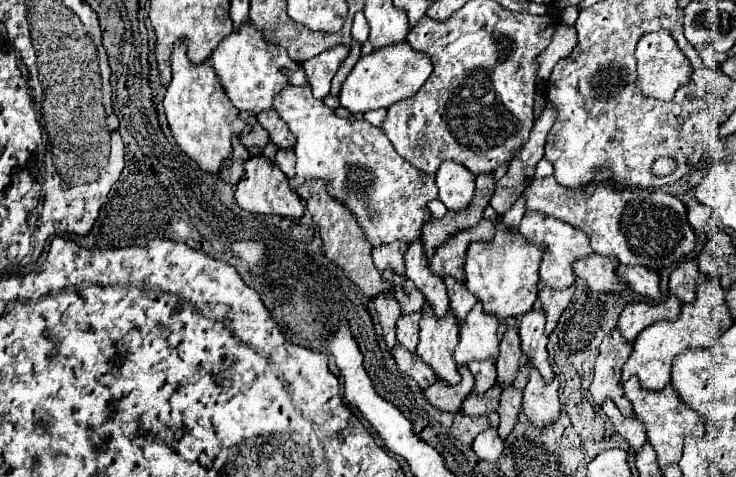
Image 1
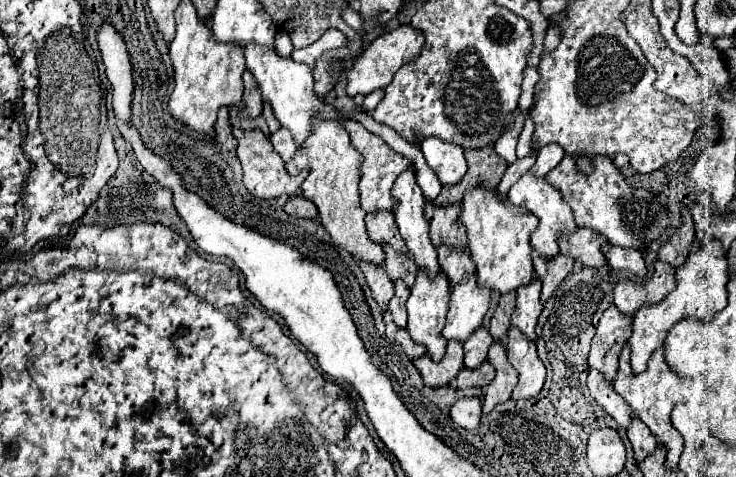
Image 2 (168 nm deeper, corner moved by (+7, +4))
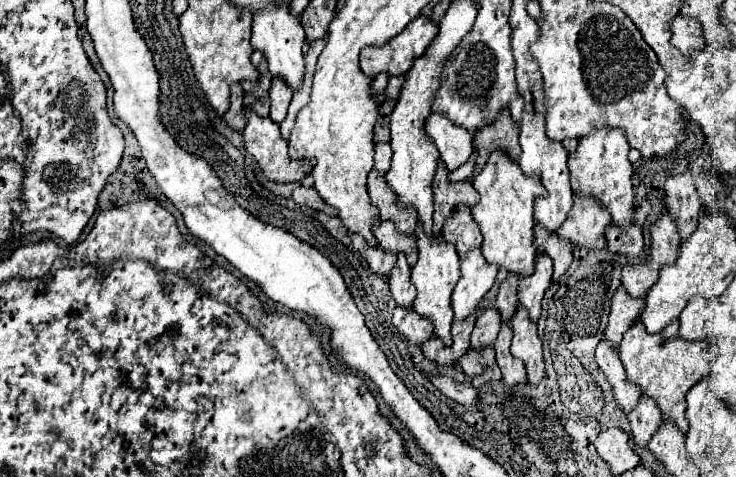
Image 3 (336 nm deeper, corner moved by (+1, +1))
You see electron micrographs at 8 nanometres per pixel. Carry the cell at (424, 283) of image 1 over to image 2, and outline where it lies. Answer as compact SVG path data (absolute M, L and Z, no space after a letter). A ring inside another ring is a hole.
M413 168L407 170L407 174L401 174L397 178L393 194L395 194L395 200L399 200L399 206L395 208L395 222L399 226L399 232L401 232L403 240L405 240L405 244L407 244L409 254L413 256L413 262L415 262L415 266L419 270L425 270L429 278L435 278L439 274L441 266L437 262L437 250L435 250L435 246L431 246L431 240L429 240L429 222L427 222L427 218L423 214L425 198L421 194L421 188L415 182L415 170Z

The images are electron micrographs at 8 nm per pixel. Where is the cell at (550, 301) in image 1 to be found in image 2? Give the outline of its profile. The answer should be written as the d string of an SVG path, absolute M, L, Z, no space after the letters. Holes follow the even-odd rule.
M533 254L533 268L535 268L537 280L543 284L541 302L545 306L545 302L551 298L551 294L557 290L557 286L573 270L573 258L563 258L559 254L551 262L543 262L543 258L539 258L539 254Z

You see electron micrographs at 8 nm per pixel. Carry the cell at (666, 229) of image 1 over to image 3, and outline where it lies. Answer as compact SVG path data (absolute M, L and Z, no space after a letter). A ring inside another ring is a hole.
M595 129L589 135L579 139L579 147L569 155L571 187L575 193L597 197L611 213L613 223L625 227L633 223L633 185L631 185L631 161L629 161L629 143L623 129Z

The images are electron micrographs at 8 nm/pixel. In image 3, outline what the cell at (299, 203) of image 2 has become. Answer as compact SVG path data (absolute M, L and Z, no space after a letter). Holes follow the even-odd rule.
M297 187L295 191L293 191L293 201L297 201L297 203L305 203L305 205L309 205L309 207L313 207L313 209L317 209L317 211L325 211L325 213L329 213L329 215L335 215L337 213L337 209L333 209L333 207L329 207L321 197L319 197L319 193L315 191L315 187Z

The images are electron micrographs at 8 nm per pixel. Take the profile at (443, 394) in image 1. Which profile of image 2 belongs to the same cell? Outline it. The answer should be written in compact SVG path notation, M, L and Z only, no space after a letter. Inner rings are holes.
M449 342L447 352L445 352L441 362L433 362L425 354L423 358L417 358L413 364L419 370L425 386L429 386L429 388L447 386L463 370L463 344L461 342Z

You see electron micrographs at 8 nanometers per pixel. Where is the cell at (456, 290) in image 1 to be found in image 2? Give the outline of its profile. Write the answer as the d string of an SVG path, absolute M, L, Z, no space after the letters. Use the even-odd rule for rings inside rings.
M445 246L445 248L439 248L437 252L439 252L441 270L445 272L451 286L455 286L475 274L475 264L471 264L471 258L467 258L467 250L455 252L455 250L447 250L447 246Z

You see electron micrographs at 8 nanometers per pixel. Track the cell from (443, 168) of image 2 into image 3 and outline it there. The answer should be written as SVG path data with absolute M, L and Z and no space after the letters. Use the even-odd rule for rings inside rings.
M431 111L429 117L425 119L425 131L433 139L449 171L455 171L459 165L463 165L469 159L473 151L471 149L473 135L467 129L449 121L445 113Z

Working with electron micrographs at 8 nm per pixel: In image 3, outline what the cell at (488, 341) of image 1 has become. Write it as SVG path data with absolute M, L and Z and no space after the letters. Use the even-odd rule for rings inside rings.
M471 249L461 259L461 277L451 295L455 319L465 319L469 313L479 311L479 303L493 287L497 265L491 265L481 255L481 249Z

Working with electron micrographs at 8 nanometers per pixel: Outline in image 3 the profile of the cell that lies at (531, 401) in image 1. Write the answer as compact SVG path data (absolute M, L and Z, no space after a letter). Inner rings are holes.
M517 307L515 315L511 317L513 327L513 343L511 353L513 357L519 357L525 363L527 379L531 385L539 385L545 377L543 367L543 353L541 353L541 339L537 335L537 323L529 319L529 313L525 307Z

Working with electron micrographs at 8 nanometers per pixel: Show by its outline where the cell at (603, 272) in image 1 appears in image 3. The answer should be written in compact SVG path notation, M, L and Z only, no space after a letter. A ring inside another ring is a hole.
M575 197L575 205L569 211L563 225L557 229L557 235L583 245L587 249L607 247L605 227L611 221L611 213L595 197Z

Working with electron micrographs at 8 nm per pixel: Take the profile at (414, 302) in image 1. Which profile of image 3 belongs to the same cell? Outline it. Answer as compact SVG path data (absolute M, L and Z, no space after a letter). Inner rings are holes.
M377 221L373 225L373 233L375 233L381 249L389 249L393 253L403 251L407 255L409 265L413 265L417 261L417 239L413 235L399 233L397 227L393 225L393 221Z

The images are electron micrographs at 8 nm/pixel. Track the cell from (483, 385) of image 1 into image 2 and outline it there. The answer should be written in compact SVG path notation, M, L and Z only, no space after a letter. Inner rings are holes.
M479 328L471 338L463 344L465 348L465 366L469 370L475 370L481 366L481 362L487 360L487 350L491 346L491 334L485 328Z

